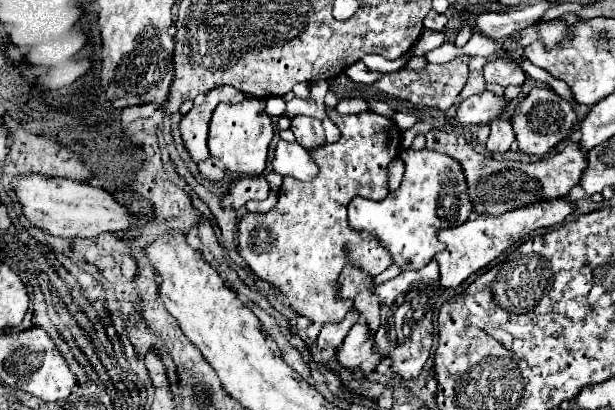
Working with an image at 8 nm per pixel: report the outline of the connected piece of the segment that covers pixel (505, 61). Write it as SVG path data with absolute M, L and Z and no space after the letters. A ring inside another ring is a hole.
M500 54L498 60L490 60L484 66L484 80L488 84L500 84L500 86L522 86L526 76L522 68L516 64L514 58Z

